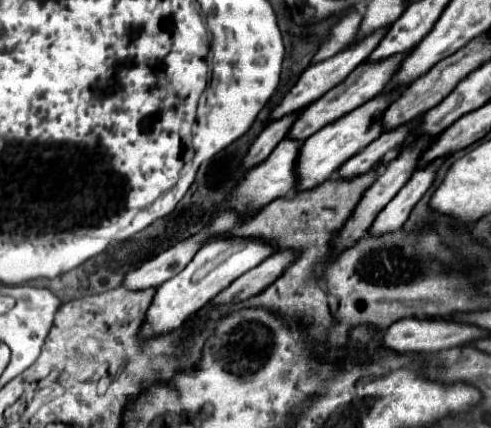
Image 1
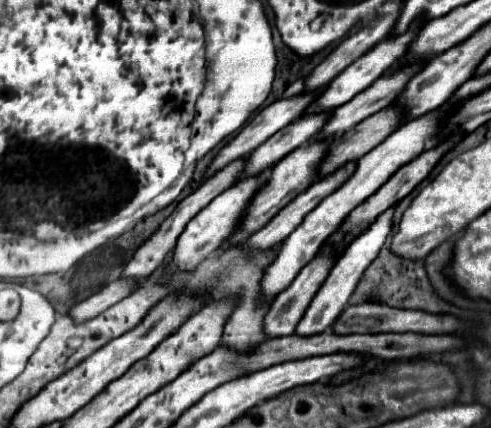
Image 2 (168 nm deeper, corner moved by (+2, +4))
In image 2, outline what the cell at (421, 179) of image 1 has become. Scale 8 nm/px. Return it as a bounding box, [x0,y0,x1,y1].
[296,206,396,336]

